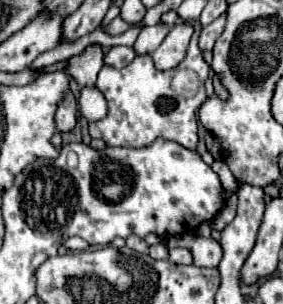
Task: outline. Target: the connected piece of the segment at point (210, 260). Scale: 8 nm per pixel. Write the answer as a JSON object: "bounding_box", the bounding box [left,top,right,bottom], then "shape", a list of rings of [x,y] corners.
{"bounding_box":[167,236,221,268],"shape":[[[171,236],[167,239],[169,249],[185,247],[191,250],[197,266],[209,266],[215,268],[221,262],[221,244],[213,238],[201,238],[201,236]]]}

